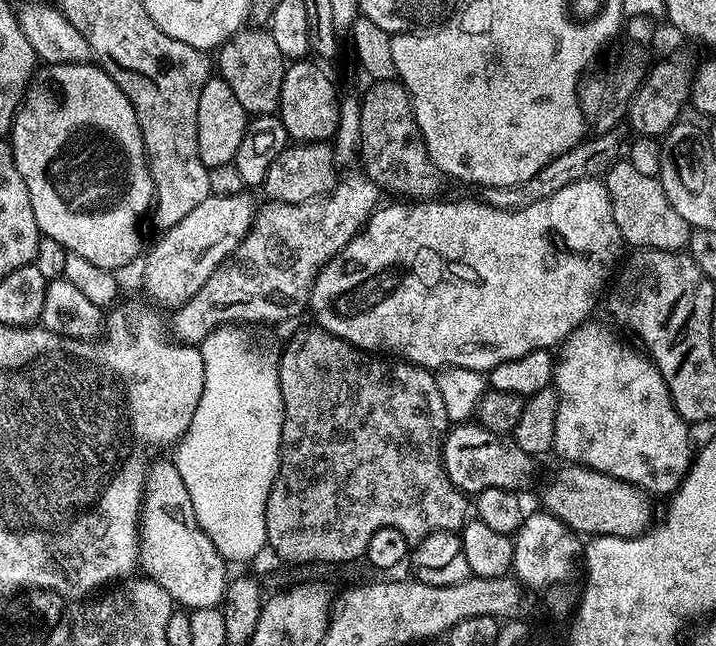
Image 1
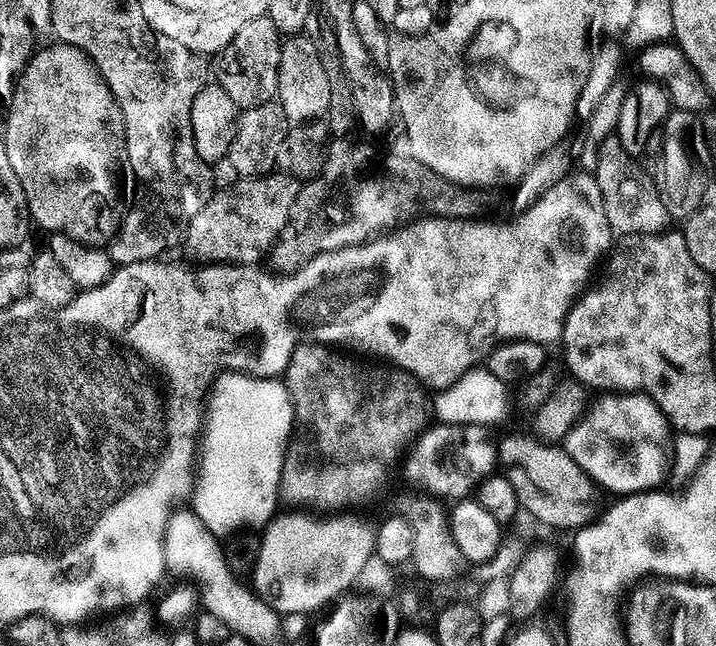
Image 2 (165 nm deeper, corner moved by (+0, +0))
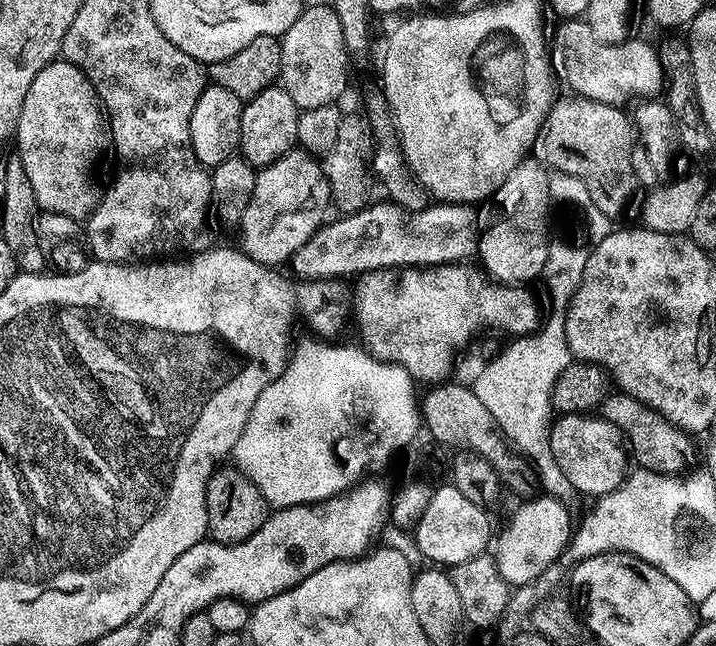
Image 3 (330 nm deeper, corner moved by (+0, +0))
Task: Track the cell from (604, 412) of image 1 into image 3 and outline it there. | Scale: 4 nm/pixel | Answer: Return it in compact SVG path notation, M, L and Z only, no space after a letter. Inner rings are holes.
M592 414L561 415L550 430L550 450L577 493L585 492L591 498L605 496L620 487L629 471L630 456L620 428Z

